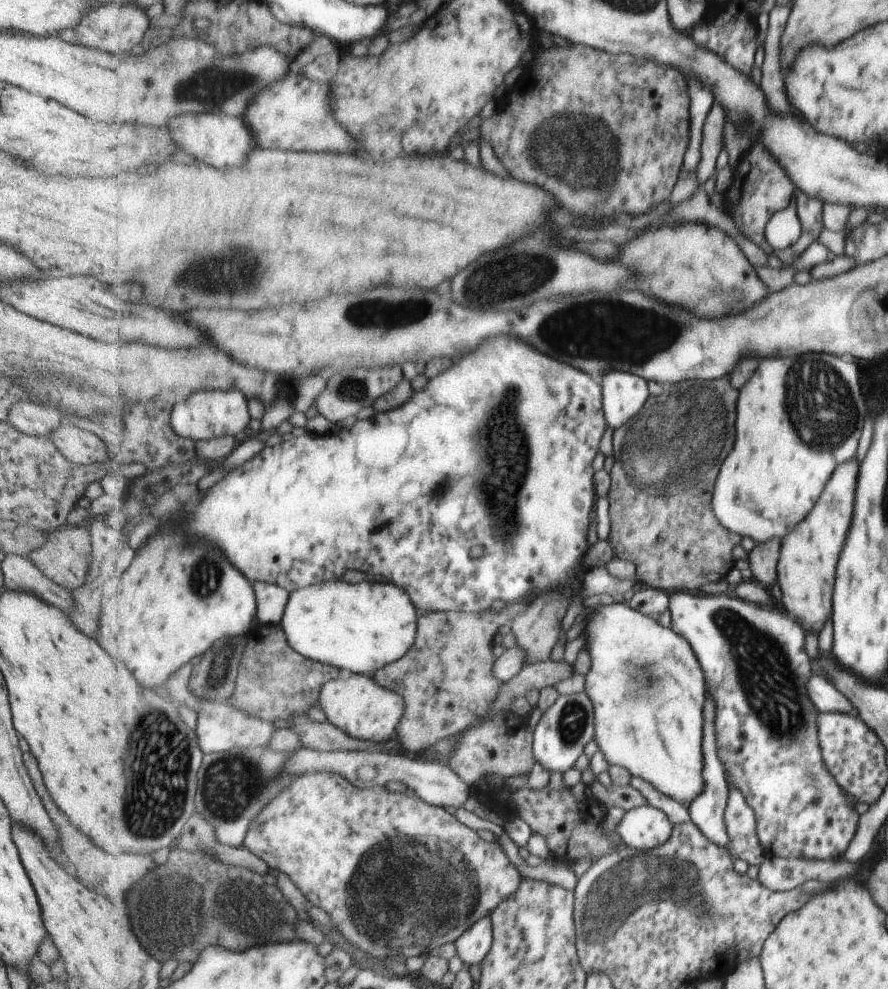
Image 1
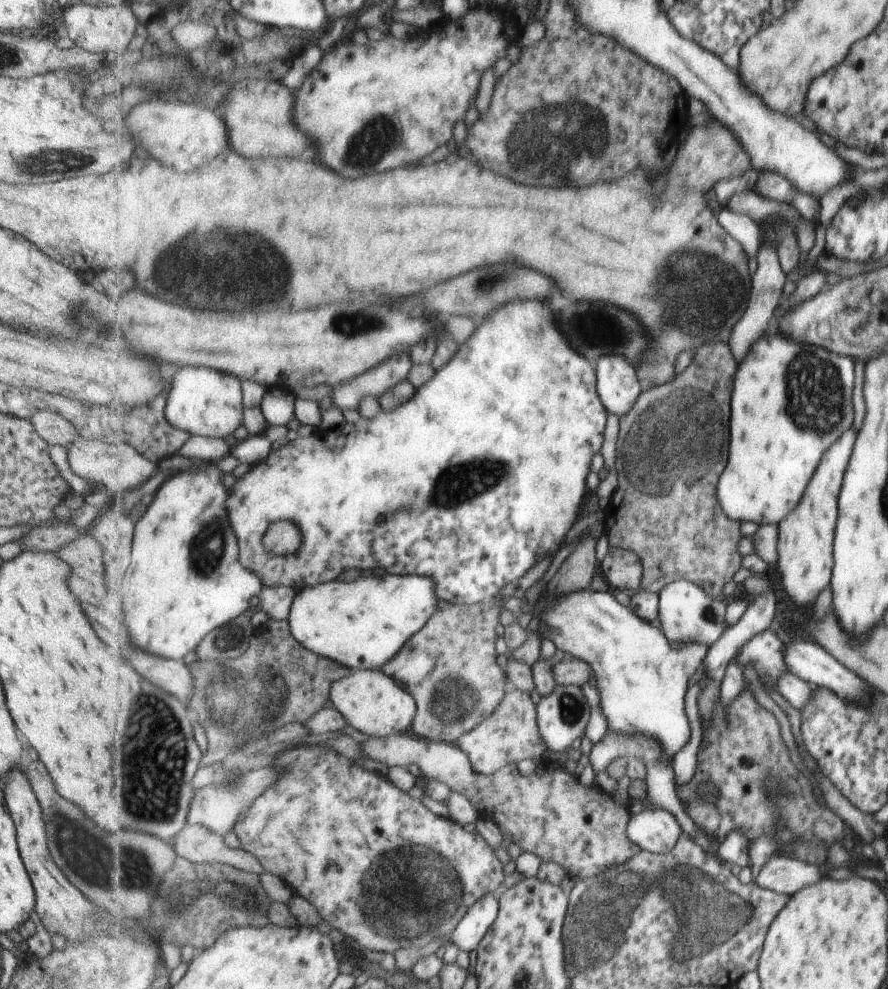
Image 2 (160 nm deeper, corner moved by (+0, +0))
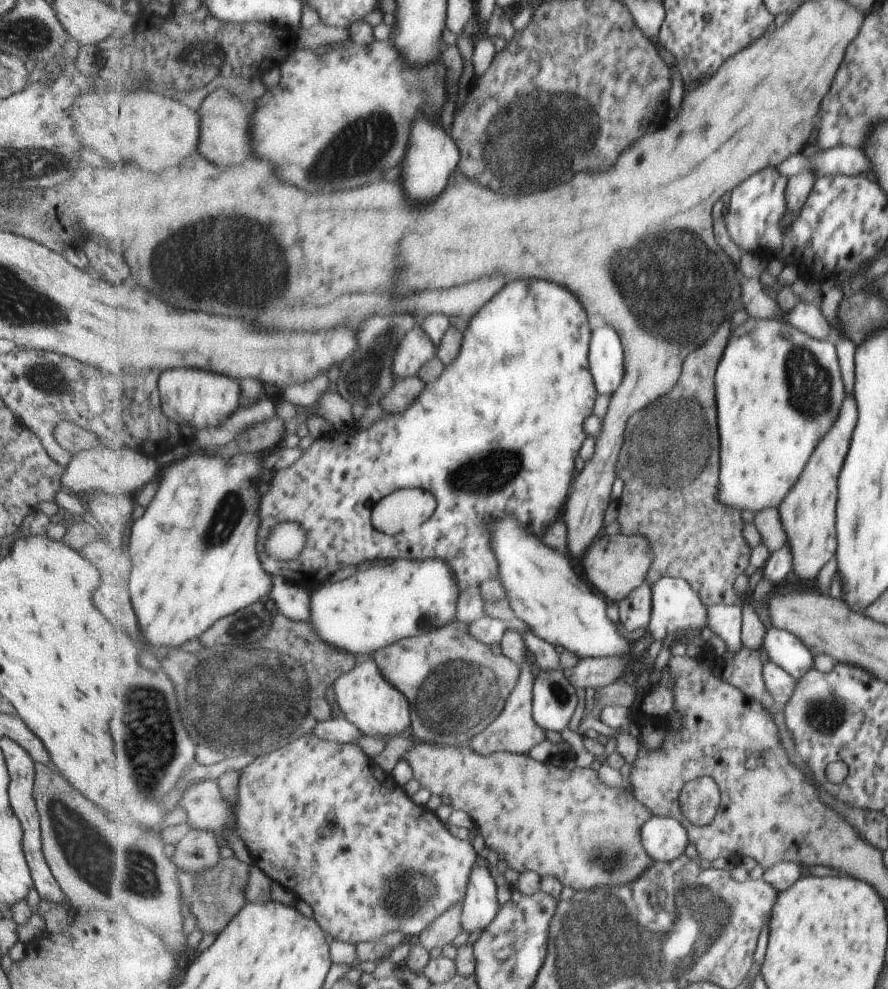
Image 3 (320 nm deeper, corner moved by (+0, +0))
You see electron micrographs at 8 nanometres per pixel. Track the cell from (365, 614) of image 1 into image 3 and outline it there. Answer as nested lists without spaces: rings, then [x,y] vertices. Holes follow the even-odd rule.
[[[430,558],[430,560],[398,560],[398,562],[379,563],[378,566],[359,572],[353,578],[330,582],[326,586],[316,589],[312,594],[312,626],[316,626],[320,638],[356,654],[361,659],[373,657],[380,650],[384,650],[408,638],[432,633],[448,626],[458,619],[458,602],[460,602],[460,584],[452,574],[452,568],[446,560]]]

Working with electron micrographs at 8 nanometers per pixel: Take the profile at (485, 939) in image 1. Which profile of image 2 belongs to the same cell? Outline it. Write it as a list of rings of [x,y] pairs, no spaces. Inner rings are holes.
[[[490,893],[469,908],[452,938],[460,950],[468,953],[478,950],[481,940],[498,920],[501,911],[500,898],[501,894]]]

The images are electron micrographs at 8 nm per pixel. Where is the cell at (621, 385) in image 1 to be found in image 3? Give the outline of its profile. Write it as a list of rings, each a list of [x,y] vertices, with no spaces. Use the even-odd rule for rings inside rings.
[[[611,325],[593,332],[590,363],[598,391],[614,396],[622,388],[627,374],[625,345],[621,335]]]

